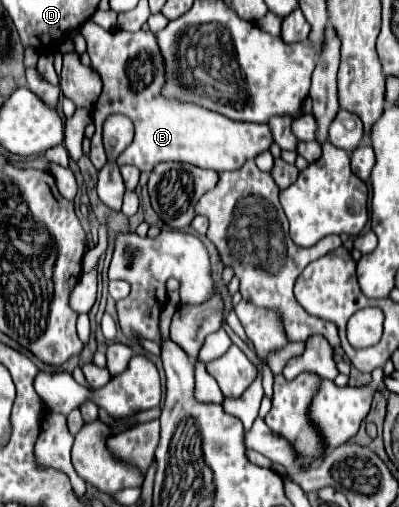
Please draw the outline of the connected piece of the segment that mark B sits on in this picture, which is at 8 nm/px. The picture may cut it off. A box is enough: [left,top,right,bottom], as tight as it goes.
[79,21,273,173]

